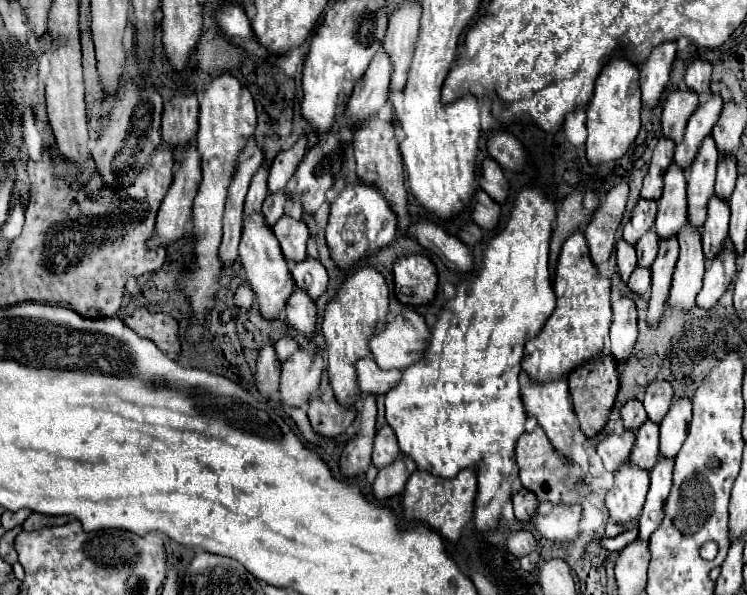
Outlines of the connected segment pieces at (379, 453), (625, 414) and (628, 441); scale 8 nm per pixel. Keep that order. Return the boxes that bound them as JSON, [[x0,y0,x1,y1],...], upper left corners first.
[[373,423,399,467],[621,399,647,429],[597,431,635,471]]

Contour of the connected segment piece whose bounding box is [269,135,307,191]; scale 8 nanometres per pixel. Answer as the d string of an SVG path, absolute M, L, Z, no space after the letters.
M307 135L299 137L299 141L291 149L281 151L273 159L269 175L269 191L281 191L287 185L289 177L297 171L297 165L301 163L305 153L307 153Z

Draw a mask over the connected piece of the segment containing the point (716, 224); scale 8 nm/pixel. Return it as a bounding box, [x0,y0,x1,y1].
[703,195,729,259]

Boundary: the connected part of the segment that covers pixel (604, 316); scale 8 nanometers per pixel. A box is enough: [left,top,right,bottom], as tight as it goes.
[523,229,611,381]

